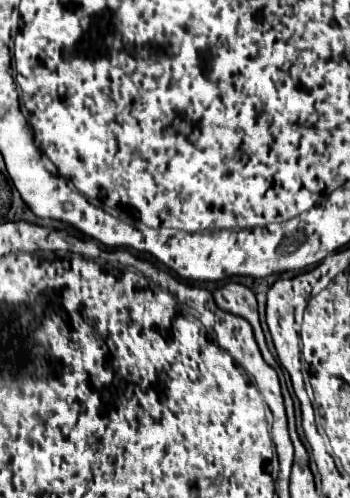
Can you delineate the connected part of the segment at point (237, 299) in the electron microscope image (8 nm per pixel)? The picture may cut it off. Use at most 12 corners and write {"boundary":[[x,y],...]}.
{"boundary":[[238,283],[214,291],[222,311],[244,317],[260,351],[268,349],[258,321],[254,293]]}

